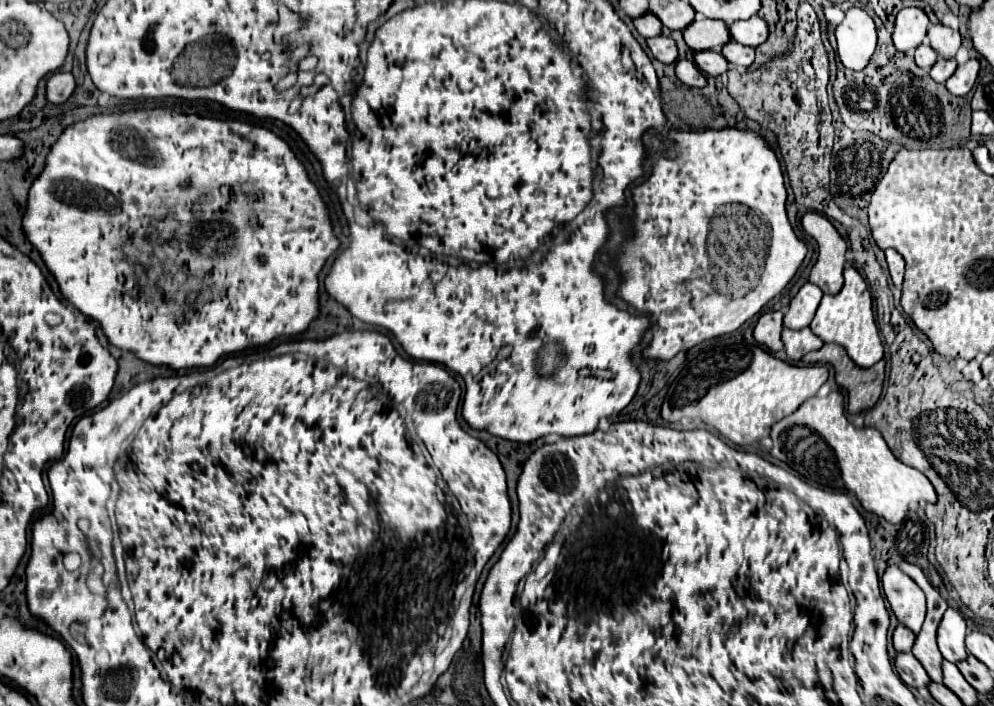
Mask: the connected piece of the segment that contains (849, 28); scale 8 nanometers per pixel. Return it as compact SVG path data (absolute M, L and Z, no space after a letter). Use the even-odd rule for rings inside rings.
M848 8L844 20L836 26L840 62L850 70L862 70L876 48L876 24L862 8Z

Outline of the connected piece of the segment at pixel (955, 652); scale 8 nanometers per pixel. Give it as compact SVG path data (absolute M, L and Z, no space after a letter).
M948 608L940 626L938 626L938 648L940 648L942 656L950 662L964 660L968 656L964 638L966 638L964 616L958 610Z

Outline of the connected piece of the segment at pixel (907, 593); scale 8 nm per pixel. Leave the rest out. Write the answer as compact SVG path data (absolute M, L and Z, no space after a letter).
M894 564L886 568L882 586L898 622L918 634L926 616L926 596L922 588Z

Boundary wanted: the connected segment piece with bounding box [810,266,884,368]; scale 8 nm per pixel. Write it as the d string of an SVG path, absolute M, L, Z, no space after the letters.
M852 266L844 270L844 288L836 296L822 298L810 328L814 328L814 334L824 342L834 342L846 348L848 356L862 368L870 368L882 360L884 348L872 314L872 296L860 272Z

